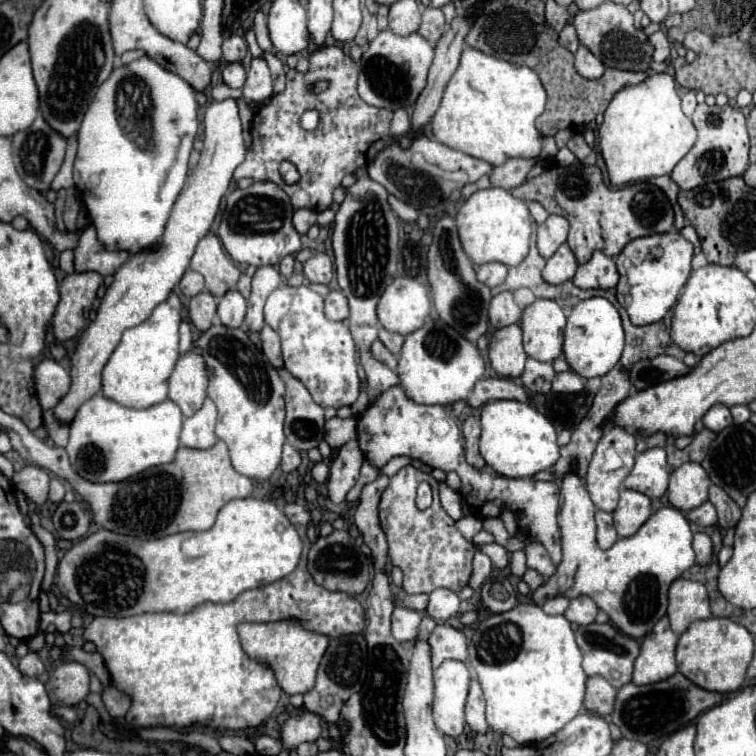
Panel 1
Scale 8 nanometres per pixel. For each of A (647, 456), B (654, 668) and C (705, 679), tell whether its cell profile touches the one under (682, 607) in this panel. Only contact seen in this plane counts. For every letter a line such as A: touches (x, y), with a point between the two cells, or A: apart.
A: apart
B: touches (671, 626)
C: touches (693, 622)

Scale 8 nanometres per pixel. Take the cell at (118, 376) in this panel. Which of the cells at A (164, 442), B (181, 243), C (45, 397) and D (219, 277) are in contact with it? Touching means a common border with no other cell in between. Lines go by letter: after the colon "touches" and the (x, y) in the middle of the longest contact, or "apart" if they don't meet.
A: touches (129, 406)
B: touches (122, 335)
C: apart
D: apart

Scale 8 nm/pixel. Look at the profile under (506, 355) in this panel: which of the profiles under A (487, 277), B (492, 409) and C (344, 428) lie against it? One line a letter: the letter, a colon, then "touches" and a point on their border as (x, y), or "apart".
A: apart
B: apart
C: apart

